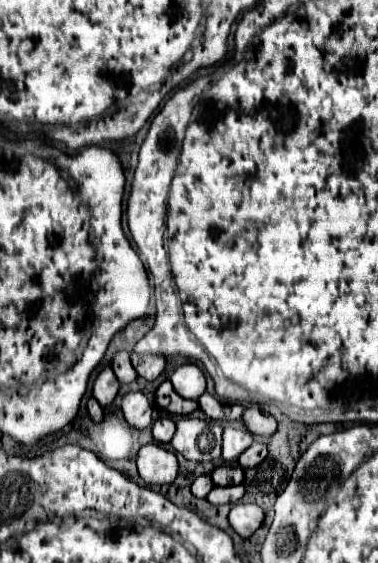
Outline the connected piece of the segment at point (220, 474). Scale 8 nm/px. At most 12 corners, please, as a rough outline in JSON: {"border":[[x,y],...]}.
{"border":[[216,466],[212,480],[216,486],[240,484],[244,470],[240,466]]}

